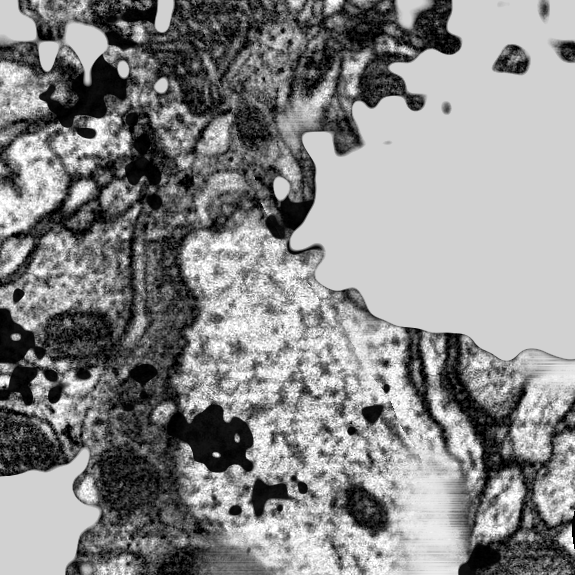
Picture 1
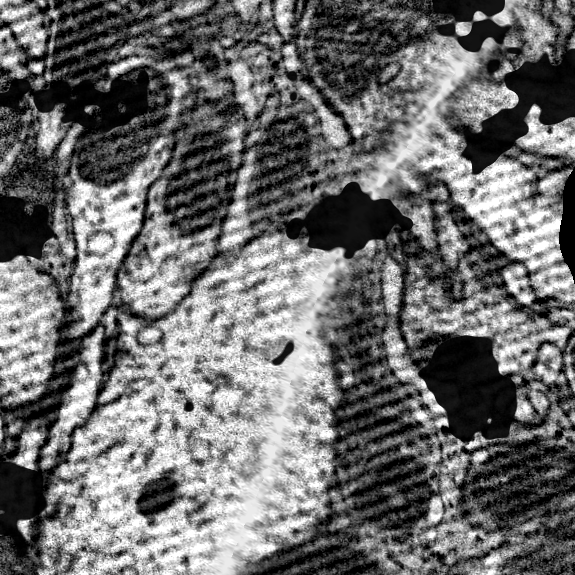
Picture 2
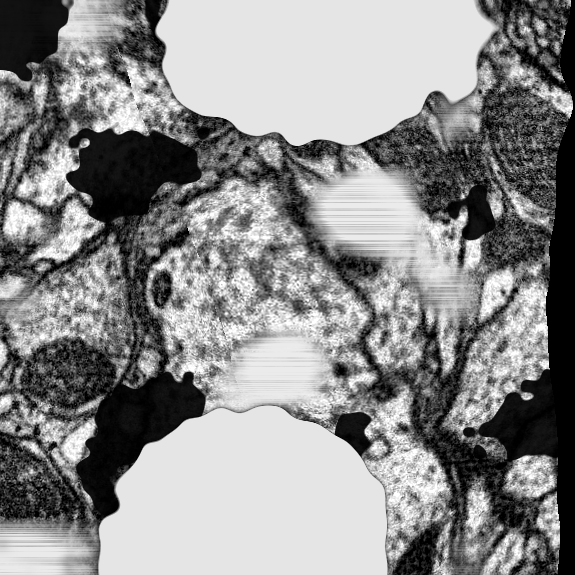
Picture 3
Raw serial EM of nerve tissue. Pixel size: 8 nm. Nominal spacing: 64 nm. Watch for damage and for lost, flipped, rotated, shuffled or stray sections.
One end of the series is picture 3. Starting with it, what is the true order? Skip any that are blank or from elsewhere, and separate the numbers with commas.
3, 1, 2

